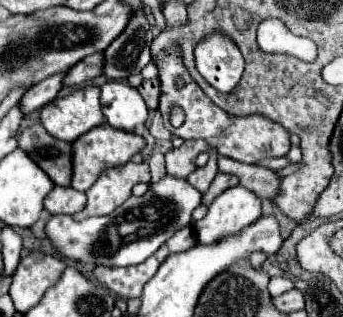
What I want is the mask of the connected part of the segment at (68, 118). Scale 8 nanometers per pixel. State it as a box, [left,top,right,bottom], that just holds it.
[41,85,105,143]

